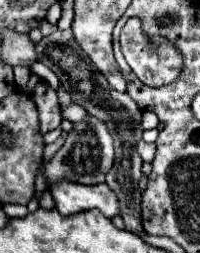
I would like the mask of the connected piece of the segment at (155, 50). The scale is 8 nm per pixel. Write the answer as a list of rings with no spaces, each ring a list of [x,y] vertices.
[[[130,18],[120,34],[122,54],[142,84],[158,88],[178,78],[182,60],[170,42],[152,44],[140,30],[138,18]]]

